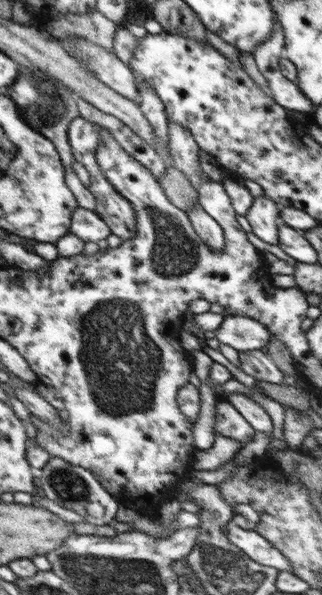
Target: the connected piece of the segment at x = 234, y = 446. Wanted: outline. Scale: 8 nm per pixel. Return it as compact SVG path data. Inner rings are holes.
M216 437L214 445L207 451L194 454L192 468L195 471L213 471L232 460L243 448L240 442L232 438Z

